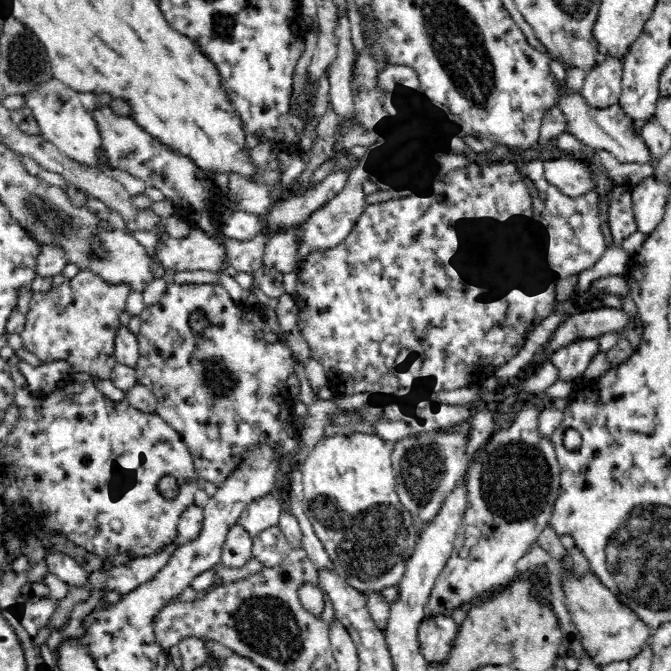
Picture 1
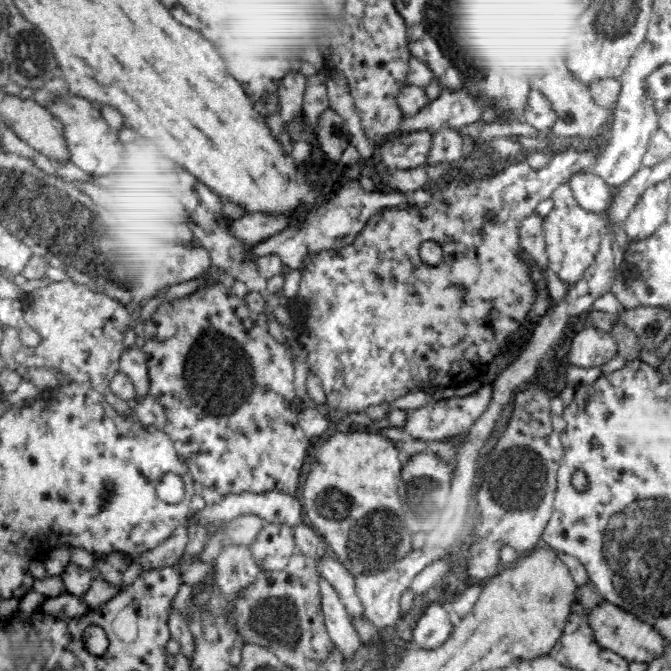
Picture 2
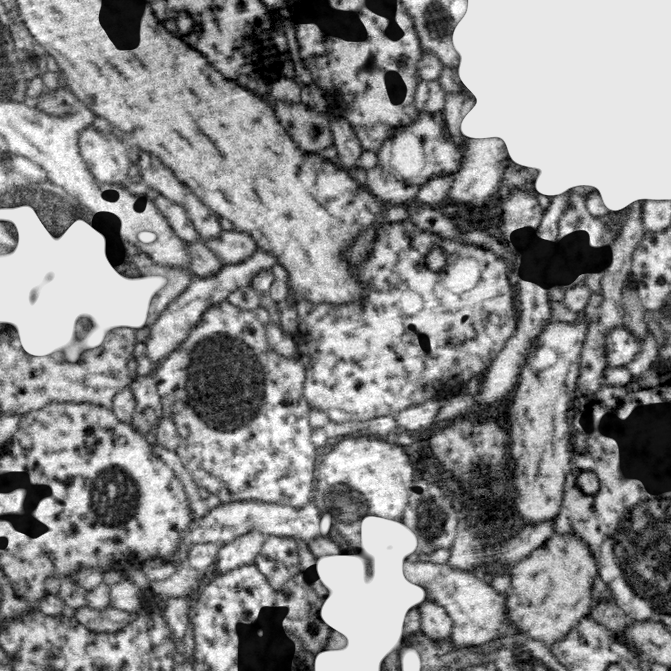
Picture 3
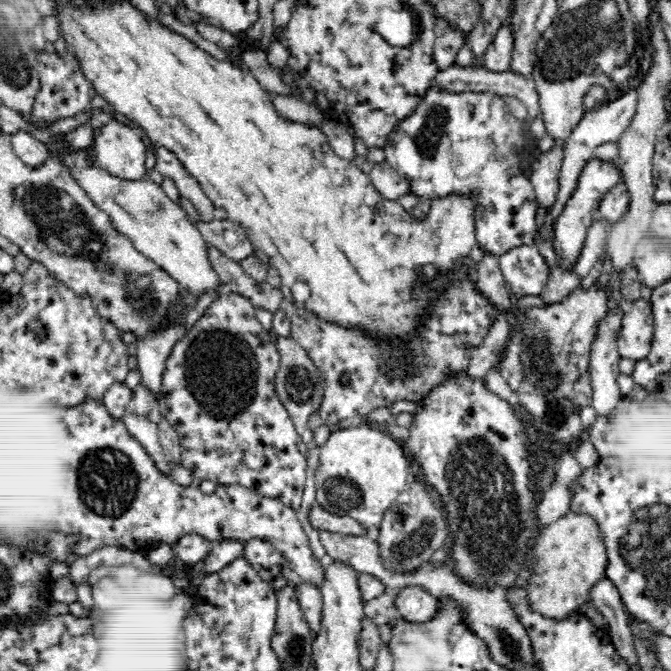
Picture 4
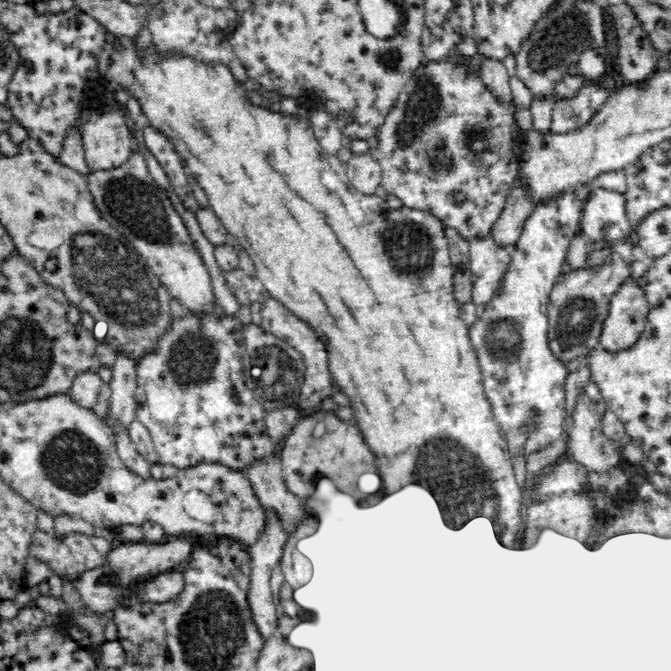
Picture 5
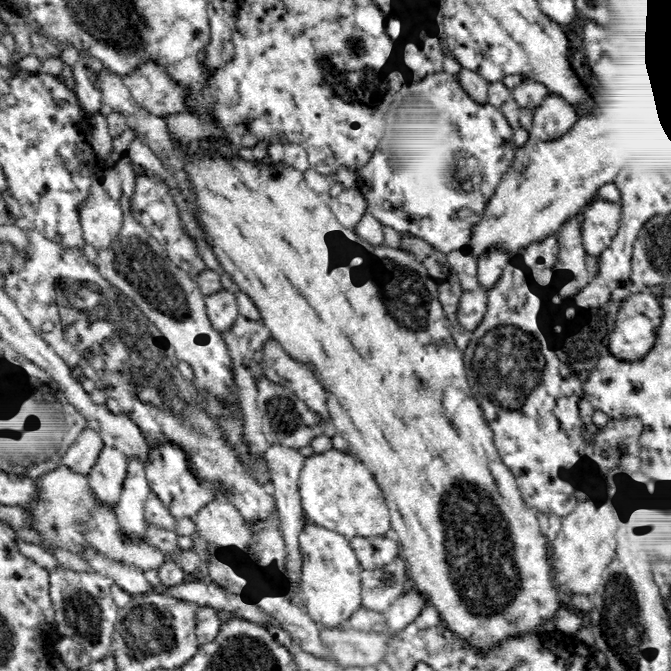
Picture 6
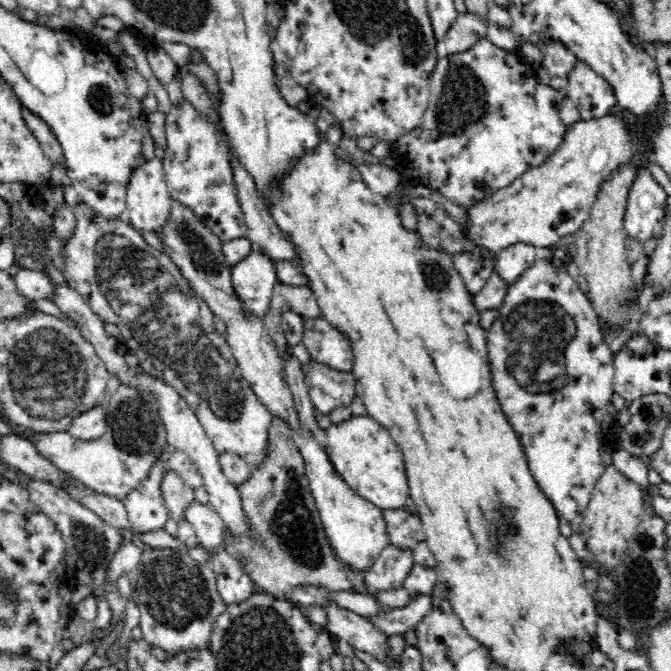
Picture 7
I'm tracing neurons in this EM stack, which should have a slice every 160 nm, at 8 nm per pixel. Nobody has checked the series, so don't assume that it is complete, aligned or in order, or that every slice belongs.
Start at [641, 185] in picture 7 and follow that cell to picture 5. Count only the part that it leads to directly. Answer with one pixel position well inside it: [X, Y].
[604, 219]

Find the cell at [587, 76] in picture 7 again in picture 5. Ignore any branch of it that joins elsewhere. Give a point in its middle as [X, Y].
[572, 112]

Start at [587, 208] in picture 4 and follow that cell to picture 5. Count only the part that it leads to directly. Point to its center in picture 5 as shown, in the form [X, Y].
[524, 381]

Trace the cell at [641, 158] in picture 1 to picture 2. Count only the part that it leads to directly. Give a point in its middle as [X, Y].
[578, 115]

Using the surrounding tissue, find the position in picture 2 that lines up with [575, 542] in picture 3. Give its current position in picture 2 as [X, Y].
[568, 540]

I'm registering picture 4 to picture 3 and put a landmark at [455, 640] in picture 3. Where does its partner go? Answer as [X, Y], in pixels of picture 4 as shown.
[446, 635]

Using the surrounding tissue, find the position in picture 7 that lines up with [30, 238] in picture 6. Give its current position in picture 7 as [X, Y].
[65, 193]

